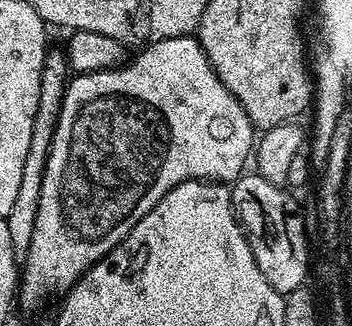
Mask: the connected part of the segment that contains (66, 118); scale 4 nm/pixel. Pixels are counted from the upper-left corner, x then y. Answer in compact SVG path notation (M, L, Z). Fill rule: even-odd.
M194 35L157 40L140 47L136 52L139 53L136 56L134 53L125 66L106 68L100 72L85 72L76 75L67 85L41 182L41 202L37 206L37 226L33 226L33 242L29 242L29 250L21 260L21 275L17 285L17 300L20 305L23 303L27 308L39 308L50 296L66 294L98 260L108 256L131 233L133 226L137 226L137 222L141 222L141 218L145 218L145 214L149 214L149 210L153 210L153 206L157 206L157 202L161 202L161 198L165 198L169 190L173 190L181 182L209 180L230 185L244 175L246 168L243 167L252 159L257 129L251 123L249 114L245 114L245 106L241 106L241 102L237 102L237 98L229 94L221 78L217 78L205 50Z

